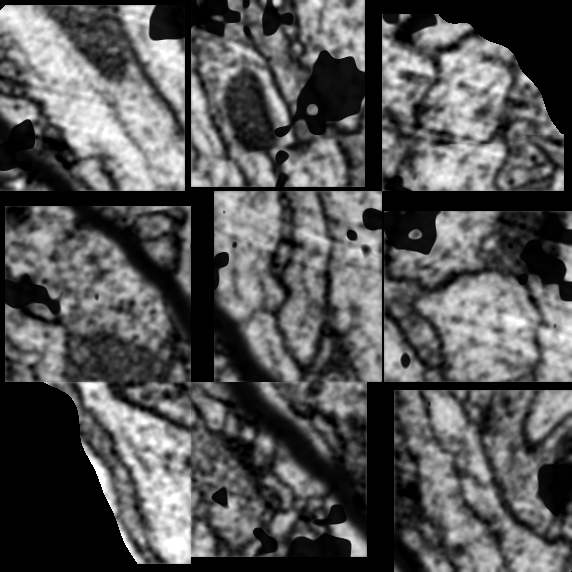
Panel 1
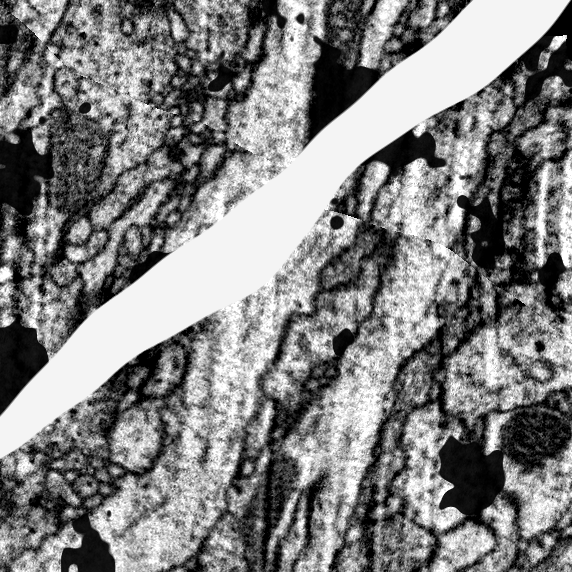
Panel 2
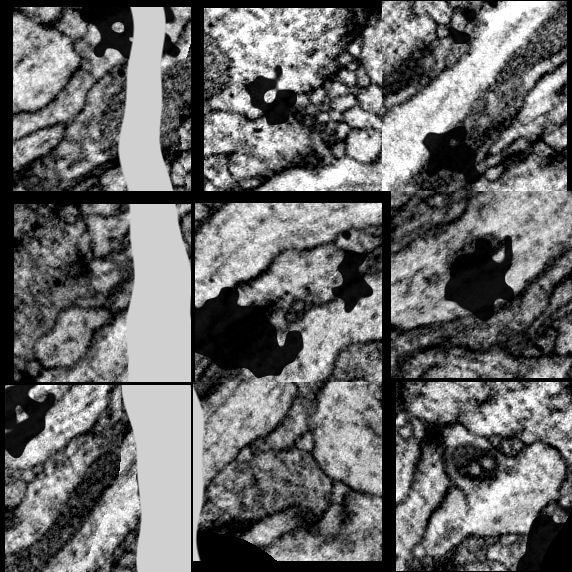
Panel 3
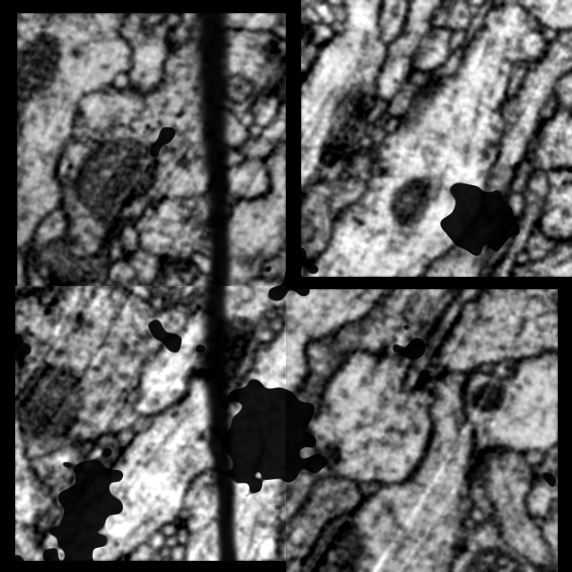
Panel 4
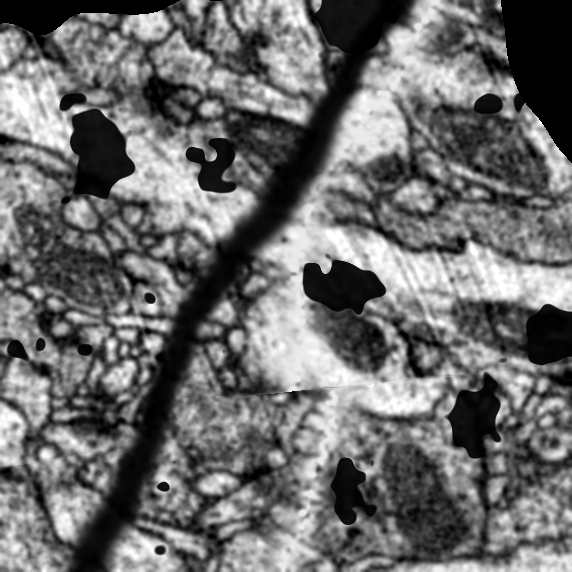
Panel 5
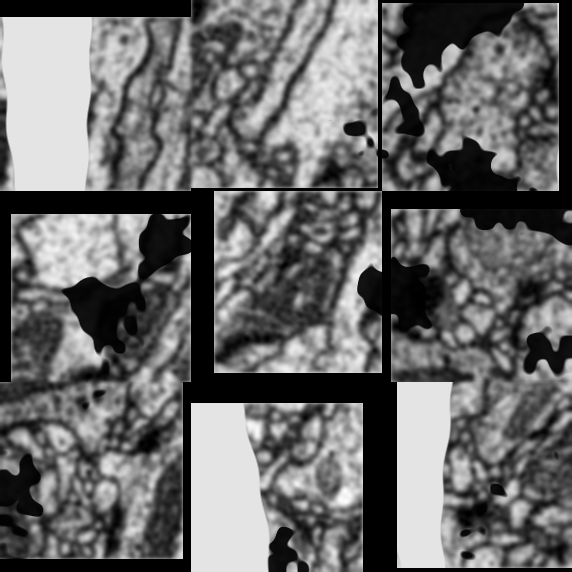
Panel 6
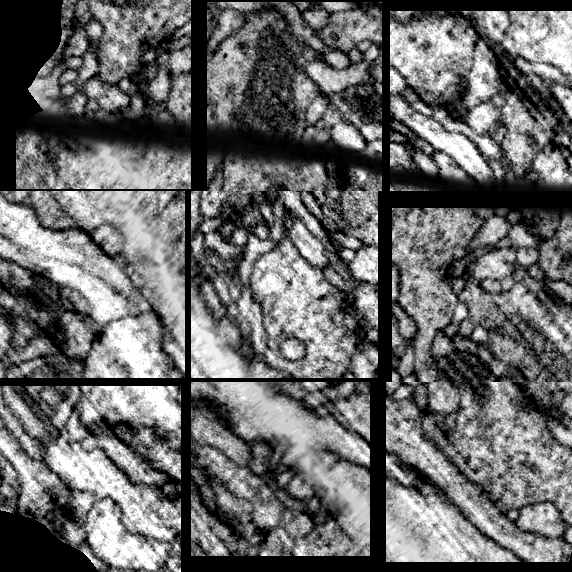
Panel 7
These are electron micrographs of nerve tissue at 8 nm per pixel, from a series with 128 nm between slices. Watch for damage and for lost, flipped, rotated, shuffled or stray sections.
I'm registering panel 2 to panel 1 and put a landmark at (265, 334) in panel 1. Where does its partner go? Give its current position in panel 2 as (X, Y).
(280, 316)

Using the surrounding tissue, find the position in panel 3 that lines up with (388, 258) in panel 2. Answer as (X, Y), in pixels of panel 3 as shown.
(425, 242)

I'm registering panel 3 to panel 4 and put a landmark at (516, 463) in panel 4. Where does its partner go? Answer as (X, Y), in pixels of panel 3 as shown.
(476, 533)

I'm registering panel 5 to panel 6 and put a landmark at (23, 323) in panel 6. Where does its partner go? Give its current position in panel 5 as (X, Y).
(438, 150)

